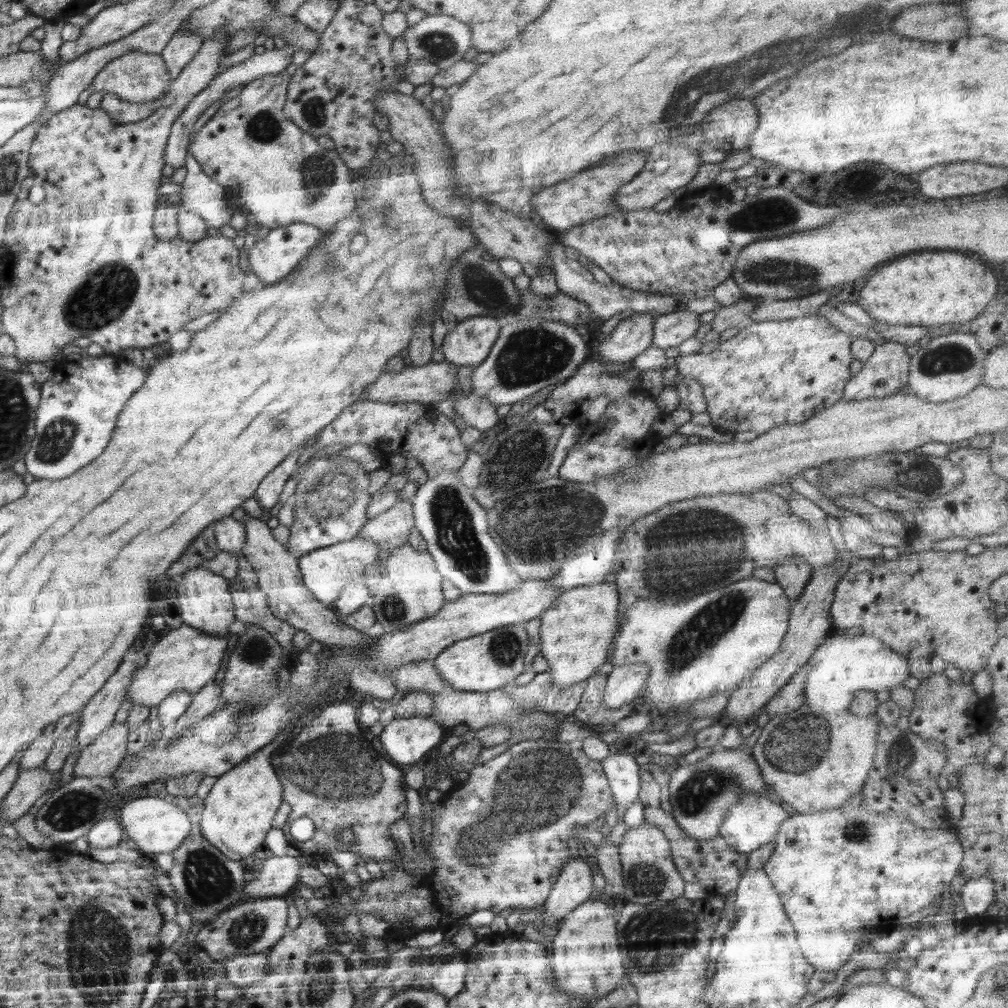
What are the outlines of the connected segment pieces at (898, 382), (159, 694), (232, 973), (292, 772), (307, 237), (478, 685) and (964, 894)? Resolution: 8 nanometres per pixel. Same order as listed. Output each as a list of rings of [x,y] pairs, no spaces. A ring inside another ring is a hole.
[[[886,341],[878,344],[864,367],[843,388],[843,400],[846,402],[868,400],[872,398],[885,398],[900,393],[902,386],[908,384],[910,376],[910,357],[907,346],[895,341]]]
[[[182,625],[178,630],[162,636],[147,651],[148,661],[144,667],[137,667],[135,676],[125,699],[131,698],[132,705],[141,704],[151,708],[158,706],[174,691],[198,692],[205,684],[214,681],[214,676],[224,658],[228,639],[215,637],[193,626]]]
[[[264,953],[248,956],[232,956],[221,961],[224,964],[228,983],[247,987],[265,977],[268,968],[268,957]]]
[[[356,698],[318,708],[312,724],[302,728],[278,758],[272,757],[283,786],[283,800],[292,807],[283,832],[288,845],[301,853],[320,855],[320,859],[330,850],[350,850],[363,861],[377,861],[387,867],[392,865],[396,848],[386,833],[390,825],[403,820],[408,803],[403,784],[405,770],[368,746],[369,735],[356,722],[356,708]],[[304,817],[315,822],[316,833],[306,842],[297,842],[288,830],[294,820]],[[345,827],[354,834],[352,845],[338,841]]]
[[[295,222],[286,226],[270,229],[263,239],[256,243],[249,251],[250,271],[254,271],[256,276],[262,281],[261,285],[274,284],[286,278],[297,265],[317,246],[324,238],[324,232],[317,226],[306,224],[305,222]]]
[[[524,623],[500,626],[482,634],[465,638],[444,649],[432,661],[438,676],[454,690],[486,692],[503,689],[525,670],[525,654],[529,640]]]
[[[988,877],[967,880],[961,889],[961,899],[968,917],[987,915],[996,905],[994,881]]]

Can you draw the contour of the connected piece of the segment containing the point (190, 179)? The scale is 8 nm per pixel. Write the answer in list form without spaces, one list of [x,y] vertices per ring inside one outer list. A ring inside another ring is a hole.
[[[188,151],[185,160],[187,170],[185,179],[182,181],[182,190],[177,193],[182,199],[182,206],[175,202],[180,212],[193,211],[203,217],[208,227],[219,228],[229,223],[230,218],[214,218],[220,214],[228,214],[226,210],[226,198],[224,187],[212,180],[198,164],[194,155]]]

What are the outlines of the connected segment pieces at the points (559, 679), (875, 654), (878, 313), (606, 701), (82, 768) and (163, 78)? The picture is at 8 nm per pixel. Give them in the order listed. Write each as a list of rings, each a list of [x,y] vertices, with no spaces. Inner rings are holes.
[[[604,581],[603,583],[591,584],[588,586],[577,586],[565,590],[540,616],[542,624],[539,628],[541,634],[541,653],[548,661],[549,674],[552,675],[553,683],[560,688],[586,681],[598,668],[605,667],[608,660],[608,649],[615,638],[620,614],[619,592],[613,582]]]
[[[840,631],[825,637],[806,664],[809,671],[805,684],[805,702],[816,707],[819,712],[824,712],[826,716],[837,715],[843,710],[848,710],[854,695],[860,691],[890,691],[896,686],[902,686],[909,675],[908,665],[909,660],[905,656],[886,646],[879,638],[864,634],[850,638],[845,637],[844,632]]]
[[[926,252],[906,256],[878,270],[862,288],[858,303],[872,318],[888,324],[942,326],[976,318],[994,299],[997,288],[994,274],[982,262],[960,252]]]
[[[635,662],[609,669],[603,692],[603,705],[618,708],[634,701],[643,690],[650,667],[646,663]]]
[[[113,722],[90,745],[80,750],[80,755],[74,766],[73,775],[110,776],[127,756],[129,728],[125,722]]]
[[[131,50],[106,64],[91,82],[94,86],[90,86],[88,90],[92,90],[92,92],[101,92],[100,90],[102,90],[117,94],[122,100],[128,102],[146,104],[163,95],[166,86],[171,81],[171,76],[162,56],[152,52]]]

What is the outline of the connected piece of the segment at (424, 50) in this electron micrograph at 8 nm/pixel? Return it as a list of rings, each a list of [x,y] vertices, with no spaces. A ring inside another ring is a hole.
[[[444,14],[427,15],[424,19],[408,27],[403,33],[406,48],[410,56],[417,59],[428,59],[438,65],[439,70],[450,68],[464,58],[472,47],[472,31],[465,22],[456,17]]]

